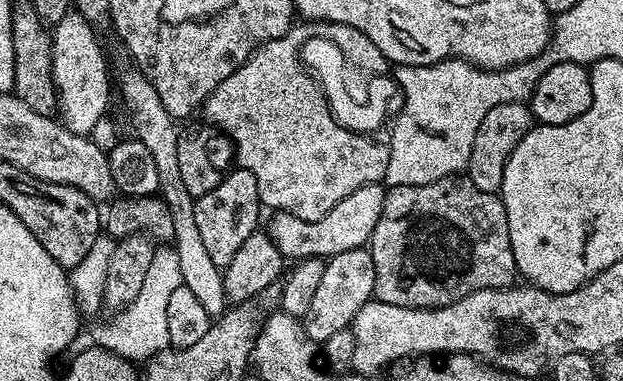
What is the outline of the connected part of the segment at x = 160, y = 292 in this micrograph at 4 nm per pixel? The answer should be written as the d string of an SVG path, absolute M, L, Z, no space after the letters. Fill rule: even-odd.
M158 248L153 254L139 295L128 306L116 310L107 321L95 326L91 331L94 340L92 342L98 348L112 350L133 363L152 360L156 354L162 353L170 346L166 307L170 296L181 284L183 284L183 276L174 248Z

